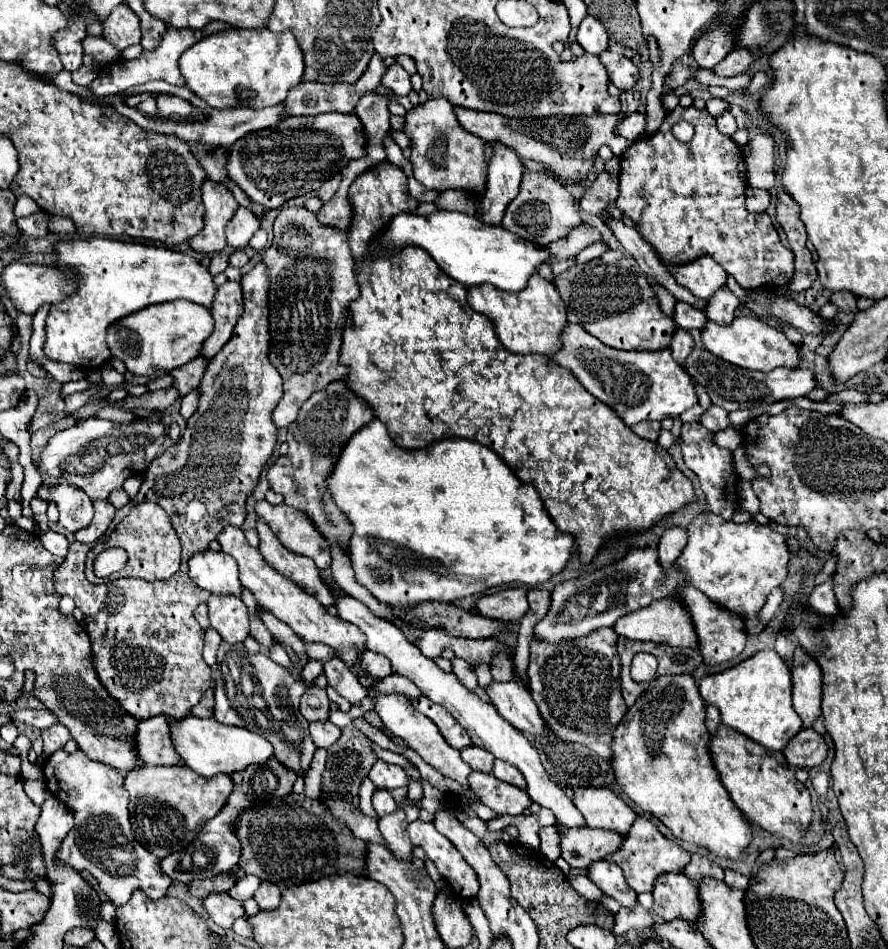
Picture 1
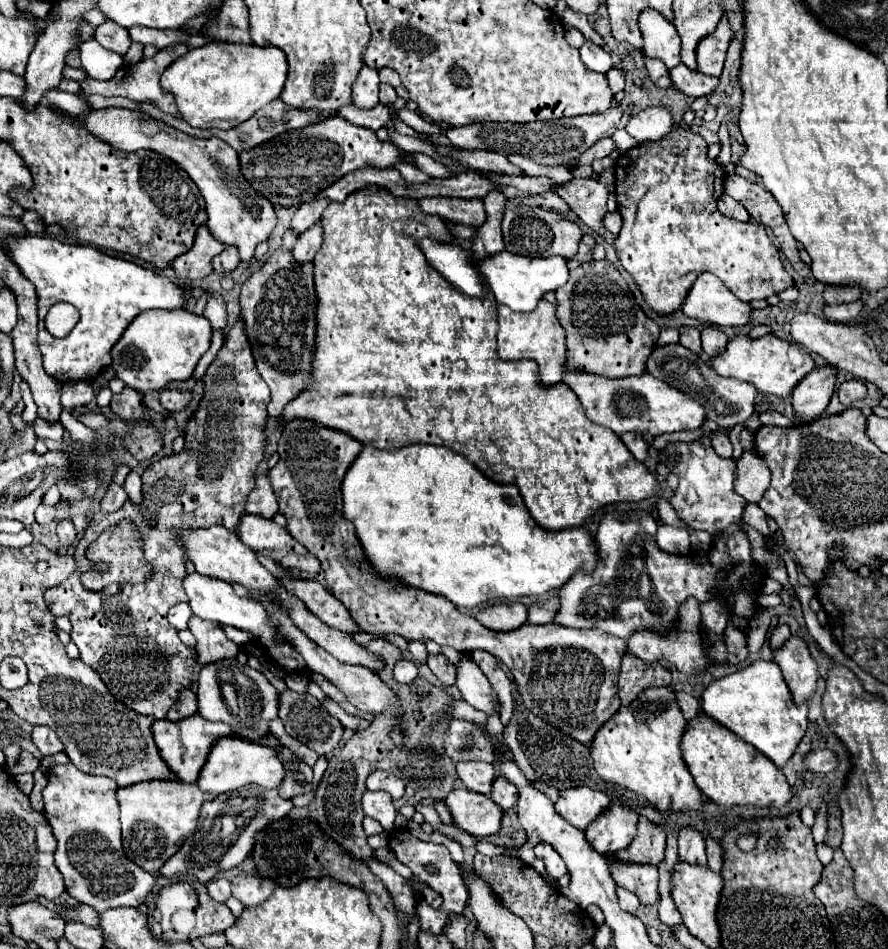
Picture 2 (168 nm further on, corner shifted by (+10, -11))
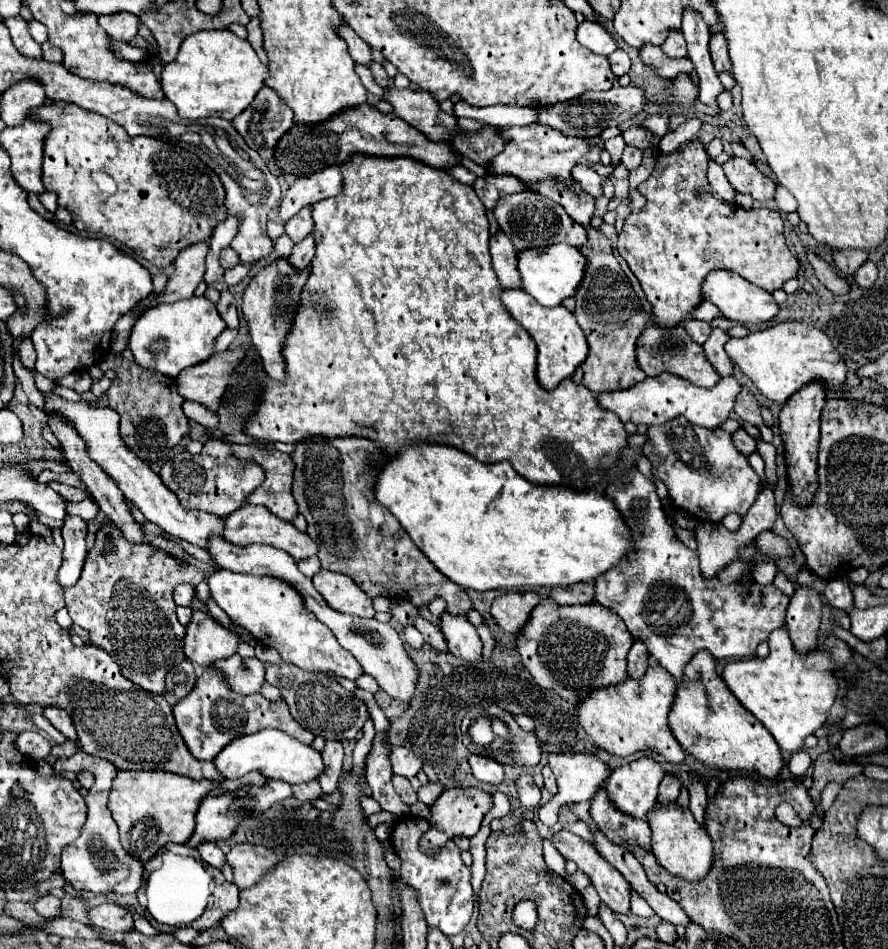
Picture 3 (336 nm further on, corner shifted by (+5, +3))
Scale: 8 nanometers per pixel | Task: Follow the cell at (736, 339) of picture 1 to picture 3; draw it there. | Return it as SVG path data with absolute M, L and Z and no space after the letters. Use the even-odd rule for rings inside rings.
M781 322L745 338L731 338L727 342L727 354L731 354L731 360L753 380L765 398L781 406L809 382L819 382L829 392L845 392L847 388L845 360L833 348L827 334L809 324Z

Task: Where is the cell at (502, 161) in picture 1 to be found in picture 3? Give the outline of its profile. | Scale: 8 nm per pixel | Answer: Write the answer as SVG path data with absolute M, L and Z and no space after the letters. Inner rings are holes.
M501 230L491 238L491 258L501 288L503 290L521 288L521 276L517 270L517 252L511 246L511 240Z

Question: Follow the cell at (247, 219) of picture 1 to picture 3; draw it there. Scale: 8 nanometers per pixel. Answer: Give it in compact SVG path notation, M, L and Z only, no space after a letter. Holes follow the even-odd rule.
M223 248L223 250L221 250L221 258L219 258L219 262L221 262L223 270L229 270L229 268L233 268L233 266L239 264L239 256L235 254L235 250L231 250L231 248Z

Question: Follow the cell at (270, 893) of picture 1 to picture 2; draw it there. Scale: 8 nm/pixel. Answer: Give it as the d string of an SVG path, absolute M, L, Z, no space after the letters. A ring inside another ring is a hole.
M240 874L232 880L232 896L244 906L262 904L274 890L270 880L258 880L254 874Z

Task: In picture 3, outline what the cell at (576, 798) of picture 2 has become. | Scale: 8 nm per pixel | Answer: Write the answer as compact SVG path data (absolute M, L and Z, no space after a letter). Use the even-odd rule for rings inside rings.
M551 752L547 766L557 778L557 800L561 804L587 802L611 772L595 754L581 752Z

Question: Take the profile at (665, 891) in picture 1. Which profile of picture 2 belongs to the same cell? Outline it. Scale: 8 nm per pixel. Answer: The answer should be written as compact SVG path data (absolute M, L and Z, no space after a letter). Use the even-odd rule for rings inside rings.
M634 864L634 868L610 868L618 886L634 892L644 906L652 906L658 902L658 870L648 864Z

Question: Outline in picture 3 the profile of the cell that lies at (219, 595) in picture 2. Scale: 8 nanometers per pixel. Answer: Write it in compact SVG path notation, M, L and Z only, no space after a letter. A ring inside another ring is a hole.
M217 570L211 578L207 578L207 584L211 588L213 600L229 616L229 620L235 626L245 628L261 644L275 648L281 654L283 662L291 662L303 670L331 672L339 678L349 680L355 680L363 674L363 668L359 666L355 656L339 646L333 632L305 608L301 594L287 580Z

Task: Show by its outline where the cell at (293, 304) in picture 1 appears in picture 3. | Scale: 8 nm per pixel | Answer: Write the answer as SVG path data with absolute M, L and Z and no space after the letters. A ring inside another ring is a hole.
M277 260L275 264L263 268L243 292L243 316L249 324L253 346L257 348L257 354L263 360L265 372L275 380L285 378L281 342L287 336L287 330L291 328L291 322L295 318L295 310L299 306L299 296L305 286L305 280L307 274L295 274L295 270L291 270L291 266L285 260Z

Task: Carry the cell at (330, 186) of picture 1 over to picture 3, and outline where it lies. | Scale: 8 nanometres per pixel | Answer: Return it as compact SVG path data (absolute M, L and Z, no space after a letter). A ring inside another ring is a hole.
M301 210L295 218L291 218L291 222L285 224L285 234L293 240L293 242L301 242L309 232L313 230L313 222L311 222L311 210Z

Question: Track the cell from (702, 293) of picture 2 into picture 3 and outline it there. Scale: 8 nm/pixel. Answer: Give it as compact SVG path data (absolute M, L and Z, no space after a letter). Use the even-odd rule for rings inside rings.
M727 270L711 272L703 284L703 294L705 294L705 300L713 302L723 312L725 318L739 322L739 324L771 322L779 314L779 304L767 290L761 290L759 286L747 282L745 278L741 278L735 272L727 272Z

